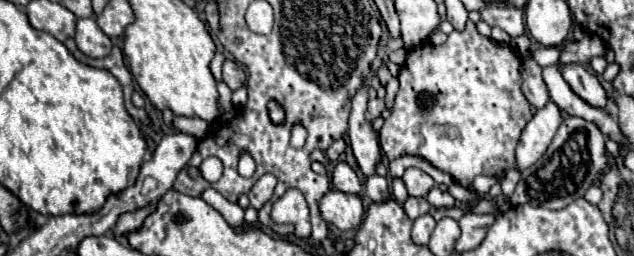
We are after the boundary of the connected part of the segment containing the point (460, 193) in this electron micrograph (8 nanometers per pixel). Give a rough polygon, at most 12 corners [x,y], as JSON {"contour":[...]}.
{"contour":[[448,185],[448,193],[458,201],[472,201],[478,193],[466,191],[464,187]]}

